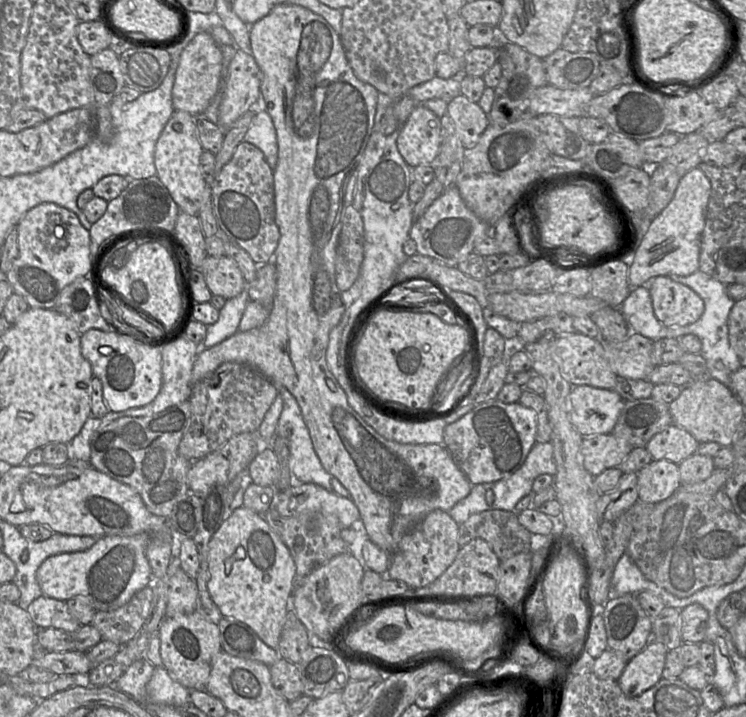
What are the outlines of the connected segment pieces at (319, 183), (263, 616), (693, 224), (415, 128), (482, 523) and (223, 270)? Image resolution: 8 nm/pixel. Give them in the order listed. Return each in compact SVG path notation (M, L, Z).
M278 4L262 19L250 26L250 42L252 55L258 64L261 75L261 95L265 102L265 111L270 115L277 136L278 161L273 170L274 180L274 200L275 200L275 222L279 229L279 242L272 262L276 267L276 291L270 306L270 313L265 323L255 329L240 332L237 331L231 337L221 343L204 349L197 356L192 370L191 387L212 374L221 364L225 362L236 362L249 365L258 370L264 377L271 382L283 385L296 399L303 416L303 420L309 430L310 438L317 456L323 468L333 477L336 477L350 493L350 499L359 510L360 519L365 525L365 529L370 541L390 555L394 553L402 537L423 517L434 510L448 512L456 503L464 499L471 491L472 484L454 461L449 451L444 445L436 444L400 444L390 441L379 435L369 426L349 405L344 390L340 387L337 380L329 370L326 361L326 351L329 343L331 330L339 323L345 306L342 302L341 291L336 285L335 278L335 256L338 239L341 232L341 214L344 209L344 196L351 176L357 173L365 148L374 127L376 114L377 98L379 91L371 84L359 80L354 74L347 58L340 35L333 27L320 15L311 10L294 4Z
M241 506L222 522L208 544L208 571L208 592L220 614L245 623L267 646L277 649L290 610L296 566L263 515Z
M699 167L684 174L670 203L649 224L641 241L637 241L634 259L628 270L630 290L658 276L687 276L699 270L699 255L711 183Z
M417 104L403 124L396 144L410 168L434 165L441 145L440 118L422 104Z
M494 509L471 515L459 525L458 544L461 548L475 538L485 540L500 561L522 552L531 552L531 533L519 523L518 514L514 511Z
M207 256L200 269L208 289L225 300L238 296L246 289L246 282L236 262L228 257Z

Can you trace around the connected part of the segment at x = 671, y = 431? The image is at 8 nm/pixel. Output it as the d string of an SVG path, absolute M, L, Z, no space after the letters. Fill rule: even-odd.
M672 423L655 434L645 448L653 460L665 459L679 464L694 455L699 444L691 433Z

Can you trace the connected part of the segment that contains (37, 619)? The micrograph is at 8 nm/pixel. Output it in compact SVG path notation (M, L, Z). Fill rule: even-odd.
M41 595L31 602L26 610L38 629L56 628L73 633L81 626L63 600Z

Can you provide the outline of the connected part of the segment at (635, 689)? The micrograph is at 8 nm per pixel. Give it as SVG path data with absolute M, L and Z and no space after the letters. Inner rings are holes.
M649 641L646 647L630 659L617 680L629 698L640 696L662 679L668 649L659 641Z

